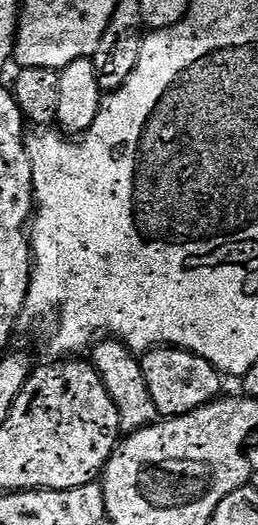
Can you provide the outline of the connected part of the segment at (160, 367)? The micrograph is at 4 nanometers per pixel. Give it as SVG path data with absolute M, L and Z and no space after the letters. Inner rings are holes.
M154 347L140 358L140 362L143 379L147 379L147 391L151 391L151 399L162 418L182 417L185 413L193 413L210 401L218 400L222 392L222 374L211 363L207 363L207 359L187 349Z

